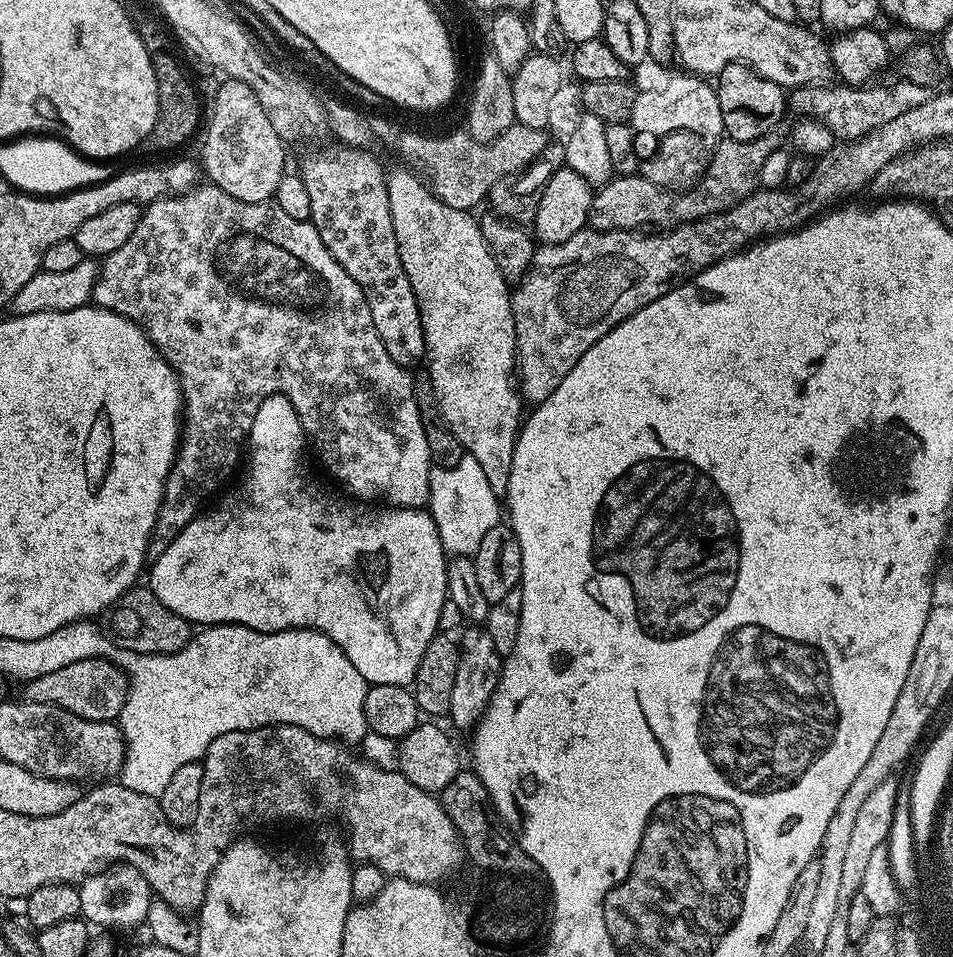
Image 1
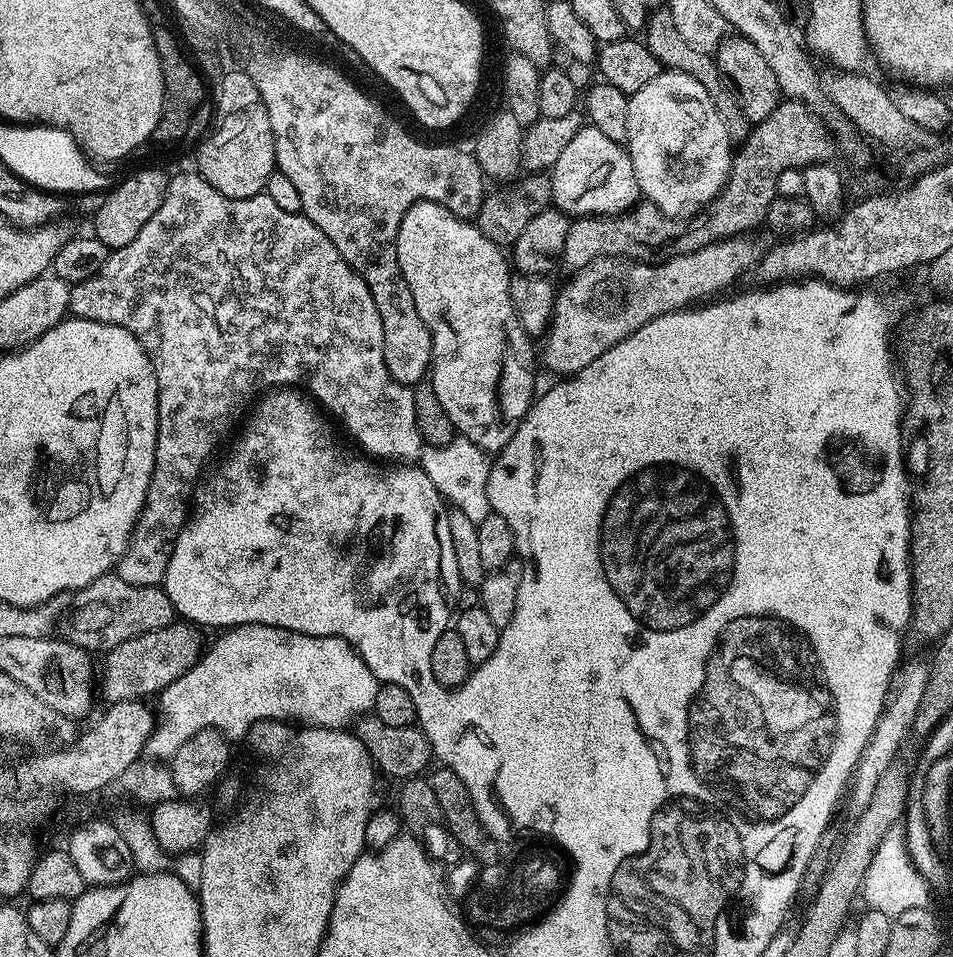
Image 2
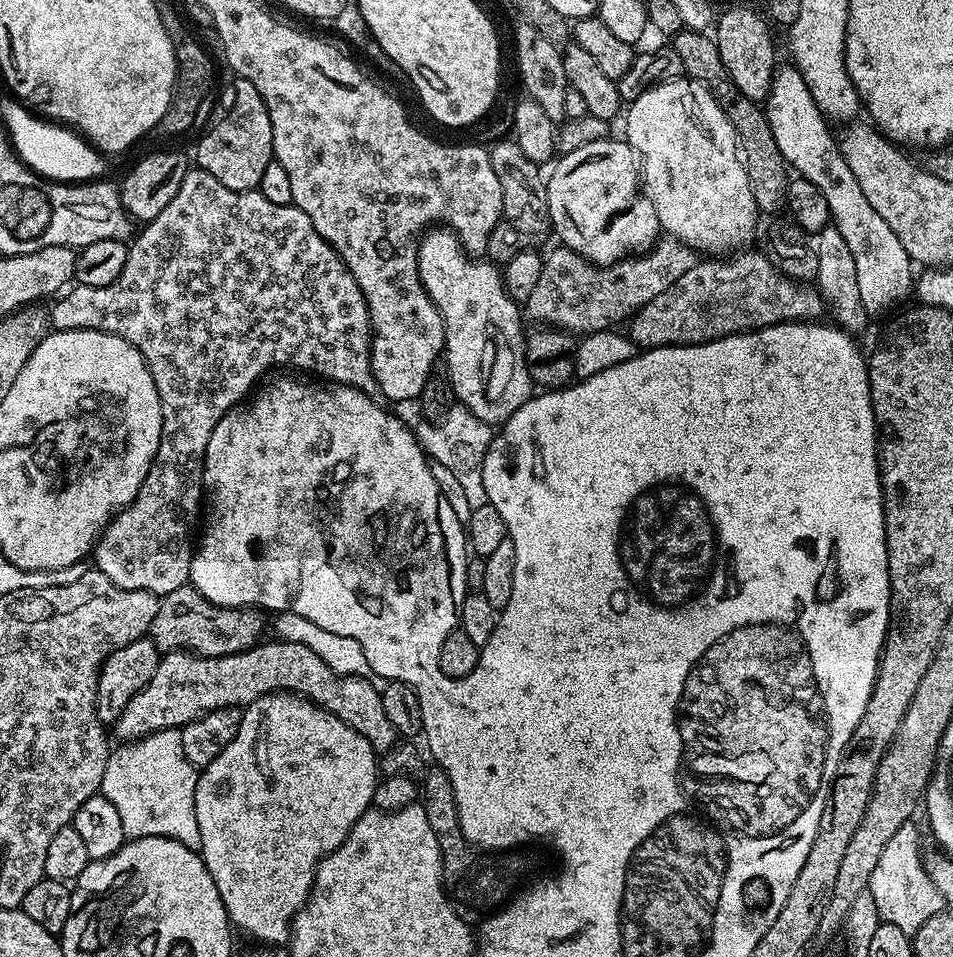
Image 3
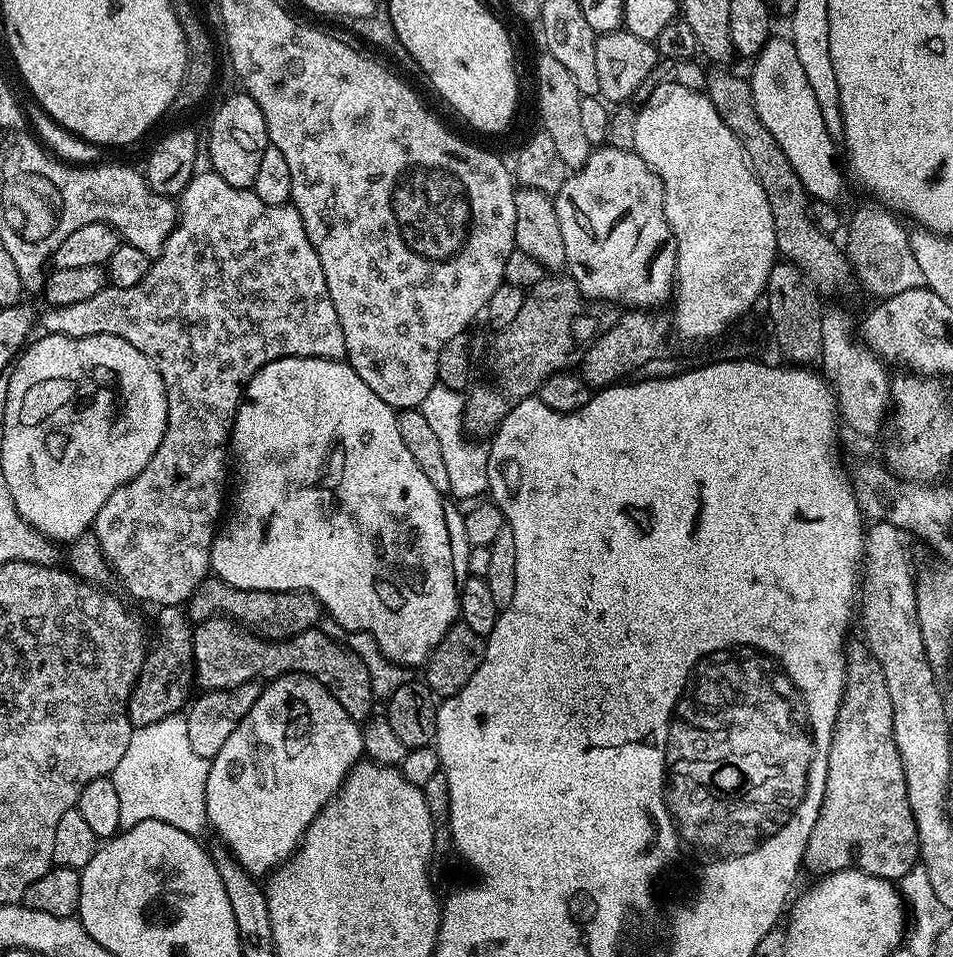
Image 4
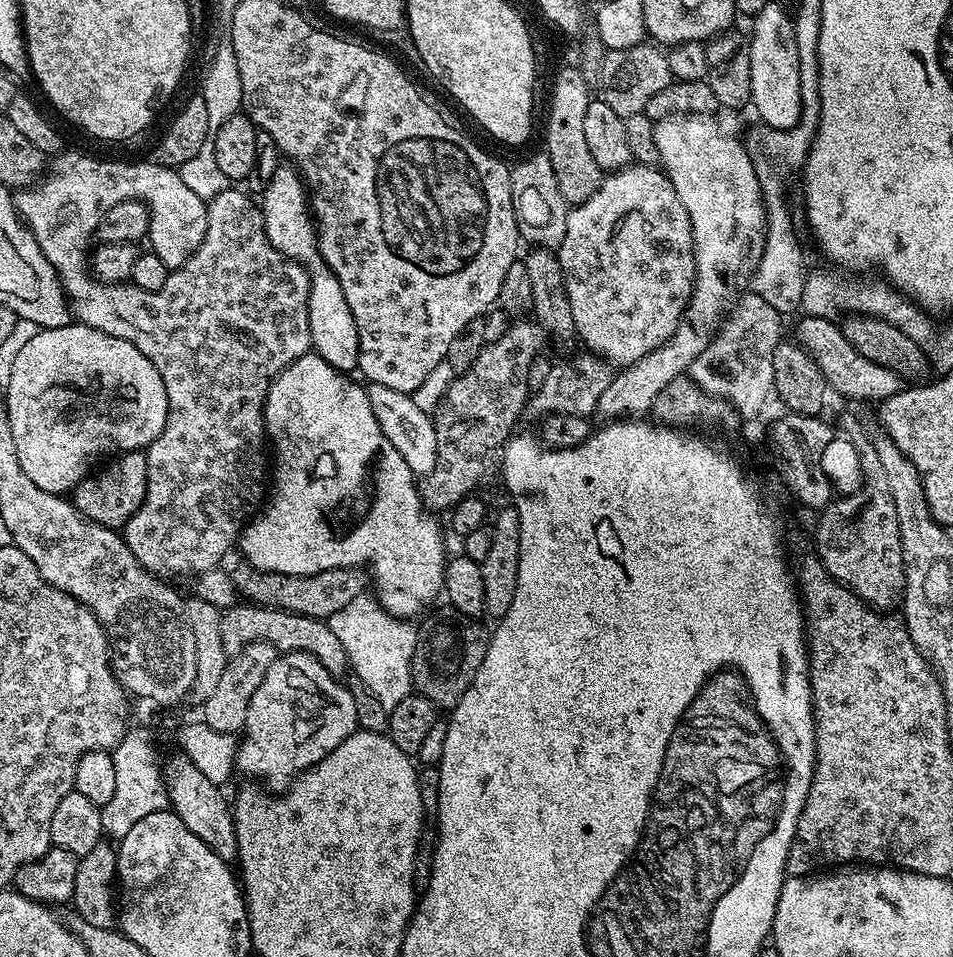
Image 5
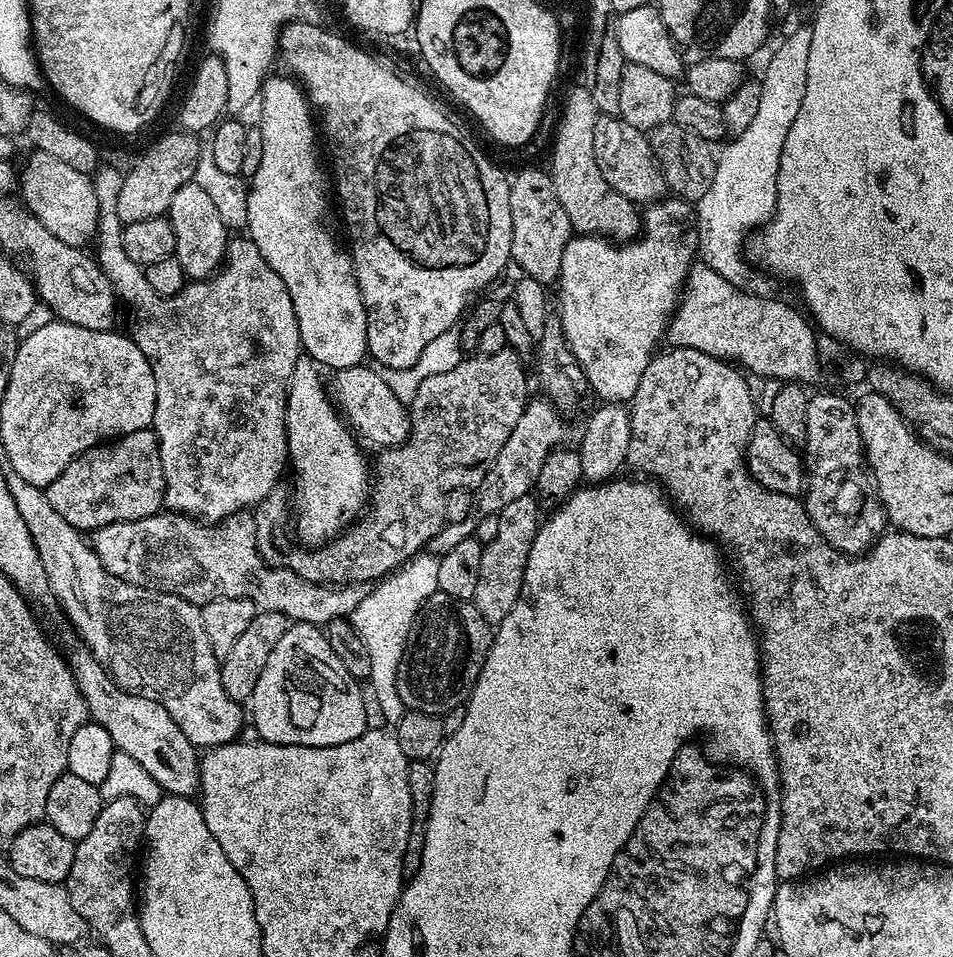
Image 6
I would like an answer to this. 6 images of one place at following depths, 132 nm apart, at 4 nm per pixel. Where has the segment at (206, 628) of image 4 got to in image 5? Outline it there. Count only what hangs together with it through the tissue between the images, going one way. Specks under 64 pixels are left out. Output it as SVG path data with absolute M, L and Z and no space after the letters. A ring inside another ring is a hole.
M237 602L221 611L220 625L222 646L229 657L241 652L250 642L265 640L274 645L277 653L305 652L318 658L318 662L322 662L322 666L326 666L326 670L330 670L330 674L337 678L343 677L350 666L348 655L342 647L342 642L338 642L334 630L330 630L330 626L324 620L316 620L313 616L284 612L280 608L257 606L251 602Z

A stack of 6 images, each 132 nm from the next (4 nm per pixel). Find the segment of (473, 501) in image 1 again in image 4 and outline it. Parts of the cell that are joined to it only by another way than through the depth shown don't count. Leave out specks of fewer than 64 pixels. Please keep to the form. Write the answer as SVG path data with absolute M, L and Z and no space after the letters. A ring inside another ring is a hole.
M437 382L430 390L430 394L426 394L426 398L422 398L418 411L424 415L427 424L433 428L435 436L438 437L442 449L442 459L446 462L446 471L450 477L448 492L457 501L468 500L467 502L472 502L488 492L489 445L487 443L479 444L476 441L479 439L470 438L464 426L465 403L465 393L450 390L450 386Z

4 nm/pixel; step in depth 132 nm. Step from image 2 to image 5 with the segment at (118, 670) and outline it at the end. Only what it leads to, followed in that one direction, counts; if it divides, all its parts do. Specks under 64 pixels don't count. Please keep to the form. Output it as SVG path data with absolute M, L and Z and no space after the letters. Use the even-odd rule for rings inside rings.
M239 562L230 568L233 586L245 601L257 606L280 608L284 612L293 612L303 616L313 616L324 620L338 614L342 606L354 602L354 598L365 595L364 576L359 567L331 568L322 570L313 576L287 576L277 572L263 572L247 562Z

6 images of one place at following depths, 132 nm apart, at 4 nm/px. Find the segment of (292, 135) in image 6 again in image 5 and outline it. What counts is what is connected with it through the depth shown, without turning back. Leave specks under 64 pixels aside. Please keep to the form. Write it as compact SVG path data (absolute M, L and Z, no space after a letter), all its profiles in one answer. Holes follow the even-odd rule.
M282 166L270 178L258 200L258 207L264 219L266 238L283 256L298 262L308 271L310 294L308 295L308 313L310 314L310 334L315 355L320 356L339 372L352 374L358 368L358 326L346 306L346 294L338 286L338 278L326 266L316 244L316 225L310 211L308 193L300 173L295 167Z

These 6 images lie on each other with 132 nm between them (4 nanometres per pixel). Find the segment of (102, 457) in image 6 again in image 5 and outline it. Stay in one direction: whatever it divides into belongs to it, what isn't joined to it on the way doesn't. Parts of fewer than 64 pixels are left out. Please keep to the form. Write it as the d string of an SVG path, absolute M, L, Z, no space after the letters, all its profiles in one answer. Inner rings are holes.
M143 451L122 452L109 459L104 466L101 472L96 470L85 476L72 489L70 499L72 507L77 508L88 520L120 530L146 498L146 458Z

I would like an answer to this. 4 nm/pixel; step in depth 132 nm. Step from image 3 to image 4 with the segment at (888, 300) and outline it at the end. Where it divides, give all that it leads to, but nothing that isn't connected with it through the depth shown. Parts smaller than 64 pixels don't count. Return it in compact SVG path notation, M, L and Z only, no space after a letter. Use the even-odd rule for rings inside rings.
M773 35L754 57L753 64L756 65L752 68L750 83L758 118L766 122L766 130L774 134L774 142L778 142L782 154L790 158L790 166L794 166L794 174L802 178L802 186L809 197L813 201L838 201L844 192L845 176L841 161L840 164L836 161L838 144L826 130L826 122L822 122L822 110L818 110L810 82L806 82L802 62L798 62L798 50L794 50L791 39Z

